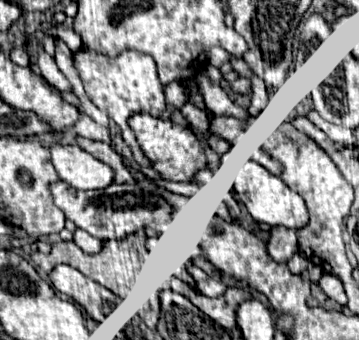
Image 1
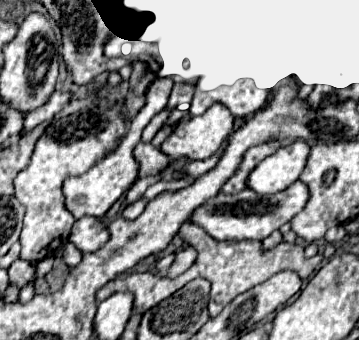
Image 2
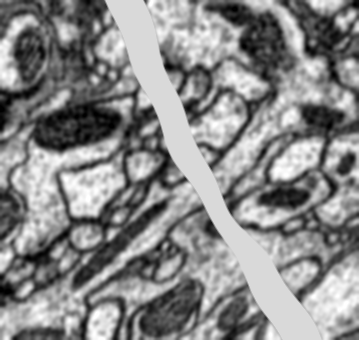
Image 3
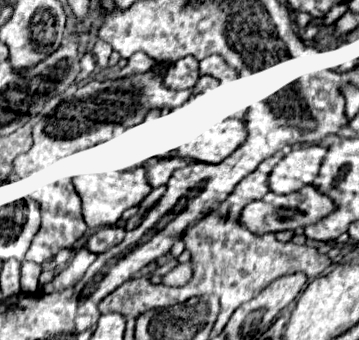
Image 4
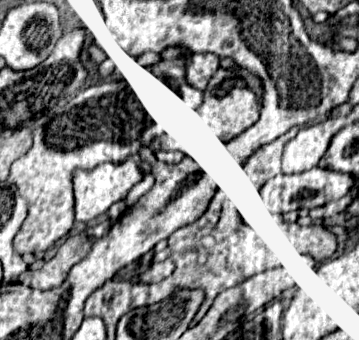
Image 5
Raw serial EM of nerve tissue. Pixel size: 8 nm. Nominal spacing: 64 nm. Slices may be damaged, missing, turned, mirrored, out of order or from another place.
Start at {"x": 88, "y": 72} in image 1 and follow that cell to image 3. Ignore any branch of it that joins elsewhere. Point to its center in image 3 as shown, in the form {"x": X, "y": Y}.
{"x": 229, "y": 75}

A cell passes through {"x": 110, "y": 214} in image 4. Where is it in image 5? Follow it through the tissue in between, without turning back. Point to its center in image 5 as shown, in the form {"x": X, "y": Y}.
{"x": 110, "y": 183}

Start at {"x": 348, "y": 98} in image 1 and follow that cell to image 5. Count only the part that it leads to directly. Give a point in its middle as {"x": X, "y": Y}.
{"x": 29, "y": 32}

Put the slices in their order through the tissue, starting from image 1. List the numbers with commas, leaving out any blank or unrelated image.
1, 2, 3, 4, 5

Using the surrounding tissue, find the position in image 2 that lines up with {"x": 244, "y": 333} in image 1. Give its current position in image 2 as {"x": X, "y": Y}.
{"x": 129, "y": 318}

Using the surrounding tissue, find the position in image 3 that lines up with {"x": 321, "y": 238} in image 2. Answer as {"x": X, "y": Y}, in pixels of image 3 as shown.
{"x": 340, "y": 229}

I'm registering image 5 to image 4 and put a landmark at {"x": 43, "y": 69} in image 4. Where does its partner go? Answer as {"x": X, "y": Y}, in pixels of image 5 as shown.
{"x": 38, "y": 80}

